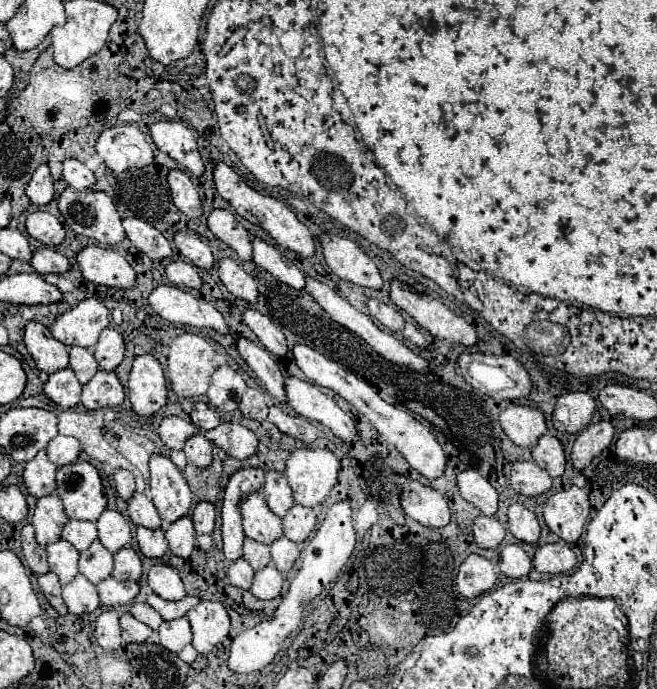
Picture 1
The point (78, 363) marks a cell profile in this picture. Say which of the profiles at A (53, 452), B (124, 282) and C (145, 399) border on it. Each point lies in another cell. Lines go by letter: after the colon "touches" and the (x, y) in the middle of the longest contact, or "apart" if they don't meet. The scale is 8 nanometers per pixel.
A: apart
B: apart
C: apart

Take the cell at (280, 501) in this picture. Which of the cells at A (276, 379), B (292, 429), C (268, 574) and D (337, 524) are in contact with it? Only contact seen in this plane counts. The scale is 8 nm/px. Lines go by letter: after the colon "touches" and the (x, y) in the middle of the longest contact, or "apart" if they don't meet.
A: apart
B: apart
C: apart
D: apart

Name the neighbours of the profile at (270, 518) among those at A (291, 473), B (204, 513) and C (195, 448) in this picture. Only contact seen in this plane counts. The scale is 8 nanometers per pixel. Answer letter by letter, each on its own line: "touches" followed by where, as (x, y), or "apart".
A: apart
B: apart
C: apart

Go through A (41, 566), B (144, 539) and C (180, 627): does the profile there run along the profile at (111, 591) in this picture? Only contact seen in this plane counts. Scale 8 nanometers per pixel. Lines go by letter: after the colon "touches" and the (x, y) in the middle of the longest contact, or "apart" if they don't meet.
A: apart
B: apart
C: apart

